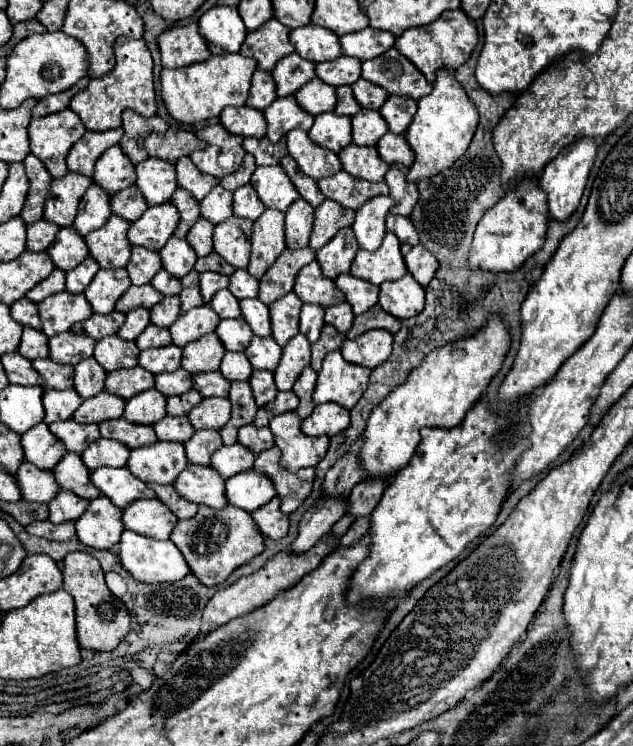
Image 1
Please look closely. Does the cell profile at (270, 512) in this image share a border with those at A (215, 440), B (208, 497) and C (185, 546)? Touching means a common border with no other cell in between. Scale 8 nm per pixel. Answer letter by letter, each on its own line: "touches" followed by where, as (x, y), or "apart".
A: apart
B: apart
C: touches (257, 526)

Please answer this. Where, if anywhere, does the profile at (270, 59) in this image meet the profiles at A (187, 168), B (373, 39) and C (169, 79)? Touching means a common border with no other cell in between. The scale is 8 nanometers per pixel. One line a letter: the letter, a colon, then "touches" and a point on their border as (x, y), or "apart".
A: apart
B: apart
C: touches (251, 58)

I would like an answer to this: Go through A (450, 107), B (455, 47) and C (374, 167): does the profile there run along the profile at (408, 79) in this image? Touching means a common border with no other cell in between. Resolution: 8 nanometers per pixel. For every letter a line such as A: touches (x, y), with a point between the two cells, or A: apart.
A: touches (427, 93)
B: touches (413, 64)
C: apart

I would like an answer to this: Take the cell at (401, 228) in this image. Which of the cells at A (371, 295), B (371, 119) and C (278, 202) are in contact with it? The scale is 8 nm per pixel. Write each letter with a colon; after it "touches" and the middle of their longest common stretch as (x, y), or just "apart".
A: apart
B: apart
C: apart

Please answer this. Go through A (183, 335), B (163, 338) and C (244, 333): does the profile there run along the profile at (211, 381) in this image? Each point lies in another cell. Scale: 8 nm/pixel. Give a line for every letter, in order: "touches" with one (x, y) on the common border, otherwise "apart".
A: apart
B: apart
C: apart

